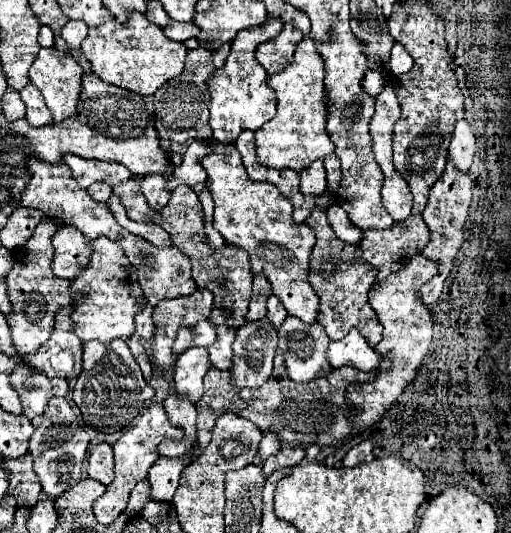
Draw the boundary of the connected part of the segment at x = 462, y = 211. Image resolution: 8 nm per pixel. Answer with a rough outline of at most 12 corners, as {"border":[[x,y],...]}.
{"border":[[446,164],[422,212],[432,232],[422,252],[438,274],[418,290],[440,298],[464,242],[472,188],[468,174]]}

